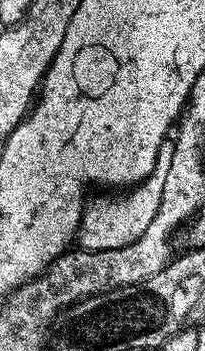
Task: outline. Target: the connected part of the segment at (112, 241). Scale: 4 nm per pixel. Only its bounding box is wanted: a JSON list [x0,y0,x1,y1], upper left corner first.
[76,141,173,250]

